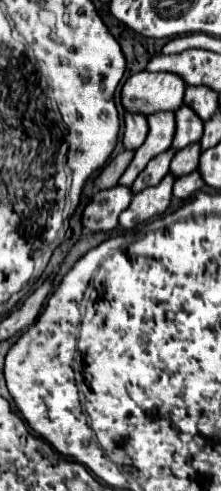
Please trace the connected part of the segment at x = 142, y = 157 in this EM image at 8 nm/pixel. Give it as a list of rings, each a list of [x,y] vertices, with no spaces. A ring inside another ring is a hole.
[[[154,113],[152,117],[148,117],[148,137],[146,137],[144,145],[134,153],[132,163],[120,177],[118,185],[130,187],[134,183],[134,179],[140,175],[140,171],[148,165],[150,159],[154,159],[162,151],[170,149],[174,131],[176,131],[174,125],[176,125],[174,113]]]

